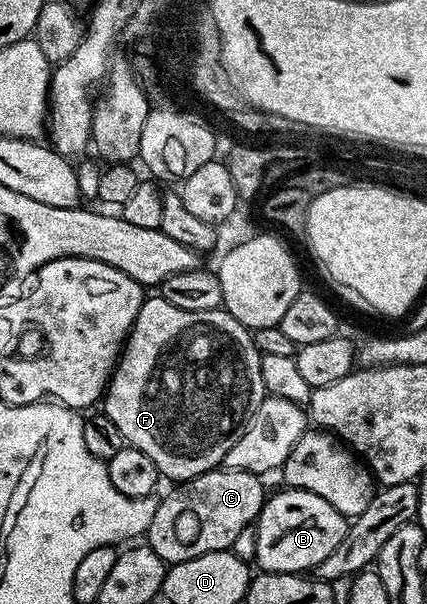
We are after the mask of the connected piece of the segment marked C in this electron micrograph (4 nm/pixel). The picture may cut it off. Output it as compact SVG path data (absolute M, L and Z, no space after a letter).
M216 468L186 479L153 512L153 524L145 535L146 545L168 564L193 560L205 552L231 550L237 536L258 518L265 501L264 479L258 474Z

